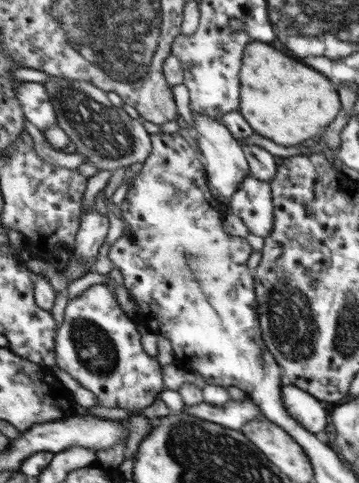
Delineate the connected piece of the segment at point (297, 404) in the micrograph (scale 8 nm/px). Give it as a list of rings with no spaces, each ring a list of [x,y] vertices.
[[[290,383],[284,388],[284,404],[290,409],[290,417],[294,417],[300,425],[310,433],[322,432],[326,429],[327,412],[323,401]]]

